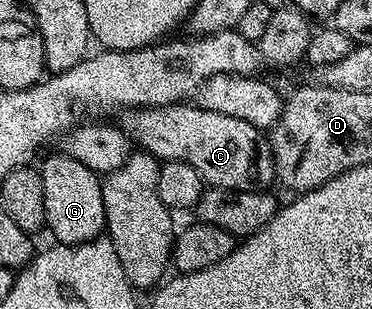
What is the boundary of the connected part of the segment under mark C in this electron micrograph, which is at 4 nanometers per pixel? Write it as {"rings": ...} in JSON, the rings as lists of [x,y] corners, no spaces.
{"rings":[[[192,102],[157,108],[129,108],[121,111],[119,116],[119,128],[137,149],[148,152],[161,162],[177,160],[194,166],[205,185],[231,192],[250,192],[267,189],[268,183],[276,180],[276,159],[272,156],[269,137],[261,129],[250,126],[250,122],[242,122],[242,118],[230,118],[230,114],[218,114],[218,110],[206,110]]]}

